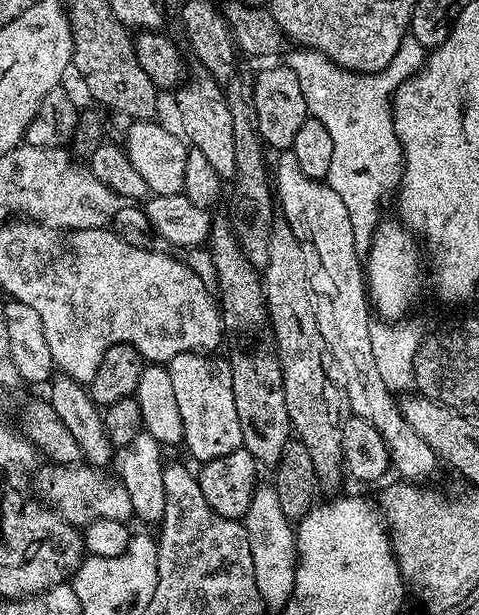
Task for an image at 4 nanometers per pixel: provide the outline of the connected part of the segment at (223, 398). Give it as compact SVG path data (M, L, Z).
M181 353L168 362L172 375L172 388L176 394L176 404L180 406L180 419L184 423L182 445L198 463L220 459L220 455L228 455L242 448L240 435L240 418L236 415L236 399L232 399L232 371L229 360L213 361L213 356L200 353Z

